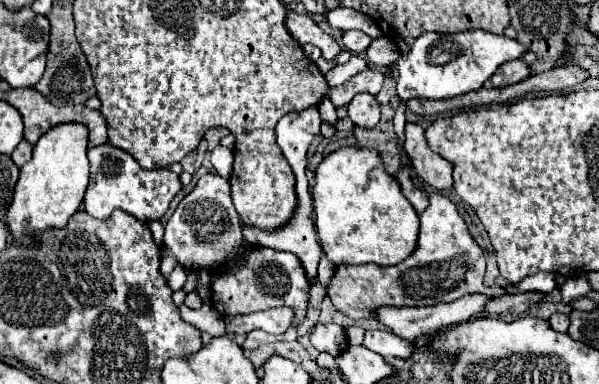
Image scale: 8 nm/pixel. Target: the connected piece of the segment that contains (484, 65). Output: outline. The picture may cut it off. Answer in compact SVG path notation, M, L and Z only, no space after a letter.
M465 31L465 33L453 33L453 35L423 33L419 39L415 39L411 51L397 59L397 71L399 71L397 95L399 95L400 104L395 111L393 122L398 148L403 150L405 142L407 99L413 99L413 97L447 99L447 97L457 97L469 91L477 91L497 71L499 65L513 59L521 59L527 51L529 49L523 47L517 39L509 39L505 35L493 35L487 31Z

